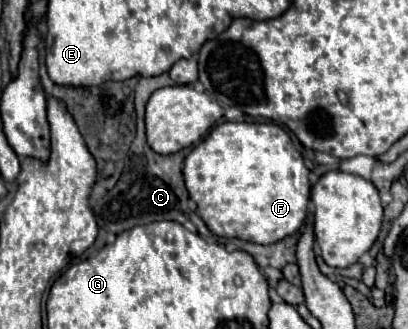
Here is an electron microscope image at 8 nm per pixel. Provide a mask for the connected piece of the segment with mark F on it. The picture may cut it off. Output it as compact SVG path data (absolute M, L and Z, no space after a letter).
M231 123L217 125L185 159L183 167L189 197L197 203L197 215L219 237L237 237L251 243L277 243L301 229L307 217L311 195L309 169L301 153L293 147L287 131L275 123Z

